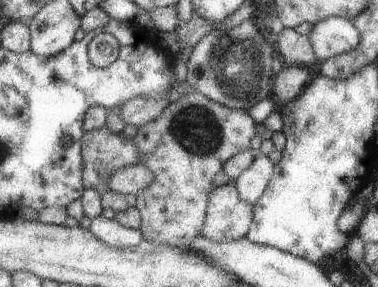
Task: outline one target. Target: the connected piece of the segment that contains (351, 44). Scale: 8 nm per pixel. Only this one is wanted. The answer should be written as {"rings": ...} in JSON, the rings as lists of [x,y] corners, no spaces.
{"rings":[[[335,16],[315,23],[307,37],[319,62],[356,49],[361,41],[360,31],[352,20]]]}

